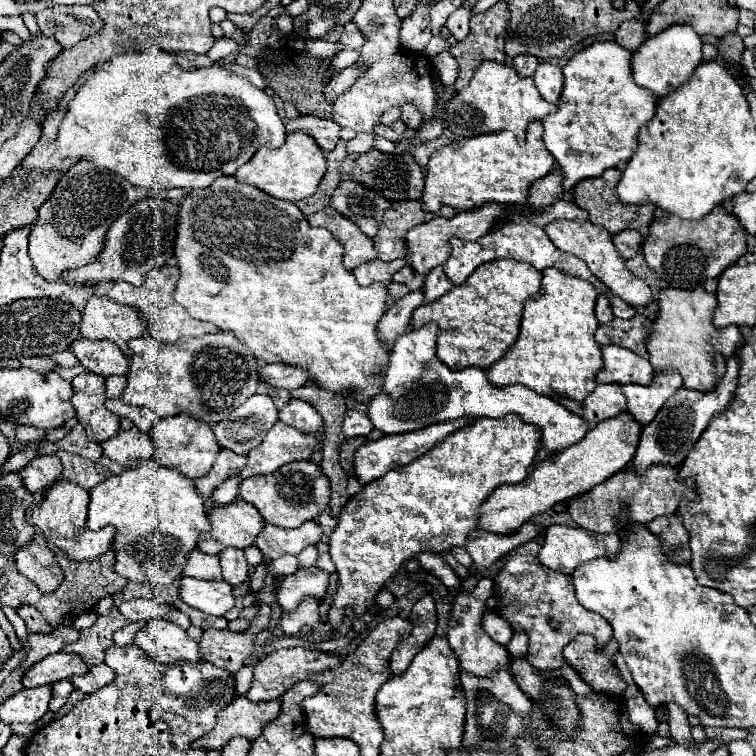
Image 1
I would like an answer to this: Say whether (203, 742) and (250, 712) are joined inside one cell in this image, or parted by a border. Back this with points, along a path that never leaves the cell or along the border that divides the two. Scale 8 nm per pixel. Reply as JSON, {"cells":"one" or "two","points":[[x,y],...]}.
{"cells":"one","points":[[206,742]]}

